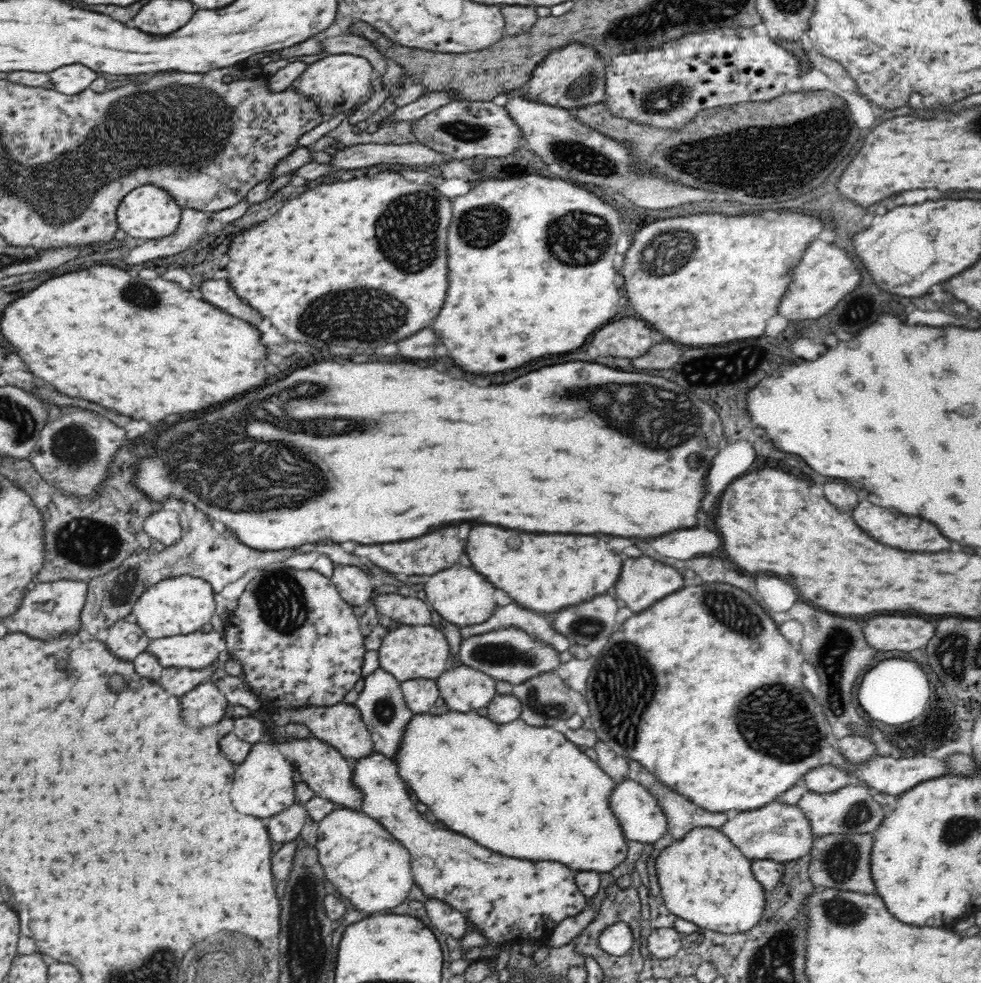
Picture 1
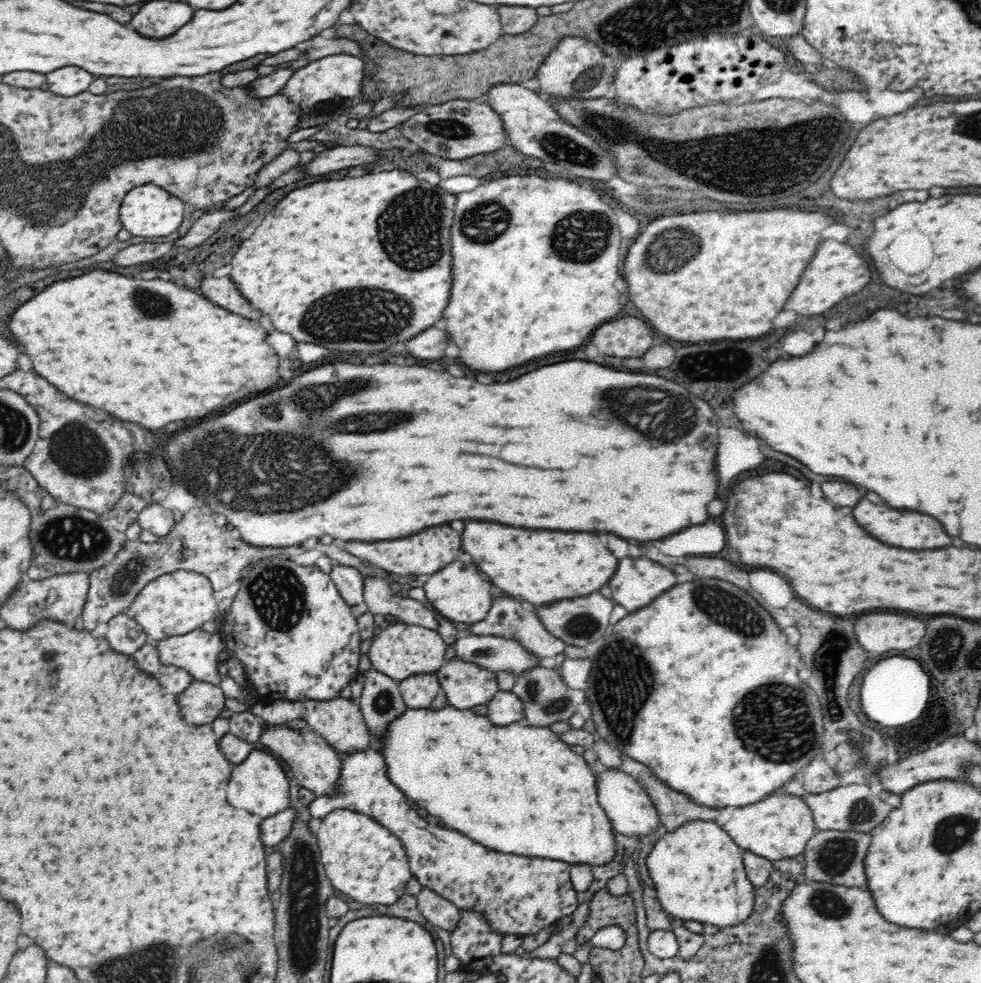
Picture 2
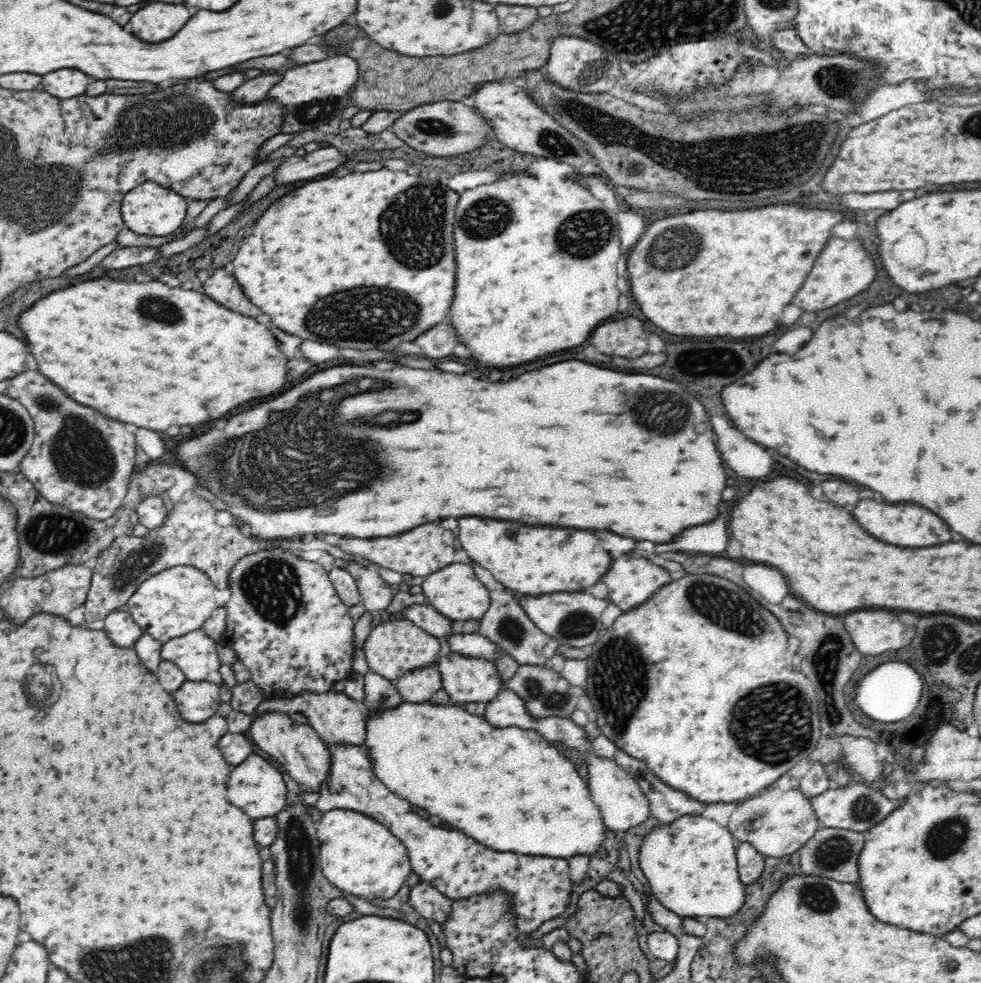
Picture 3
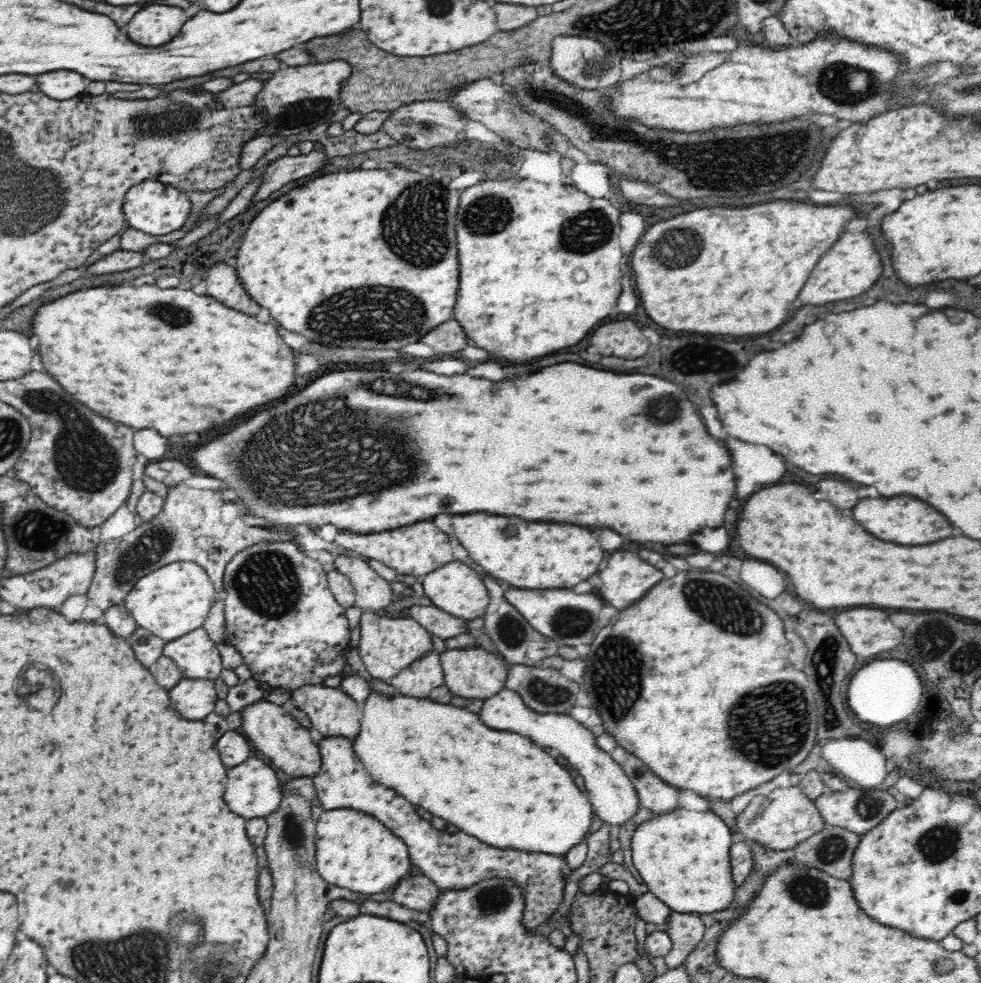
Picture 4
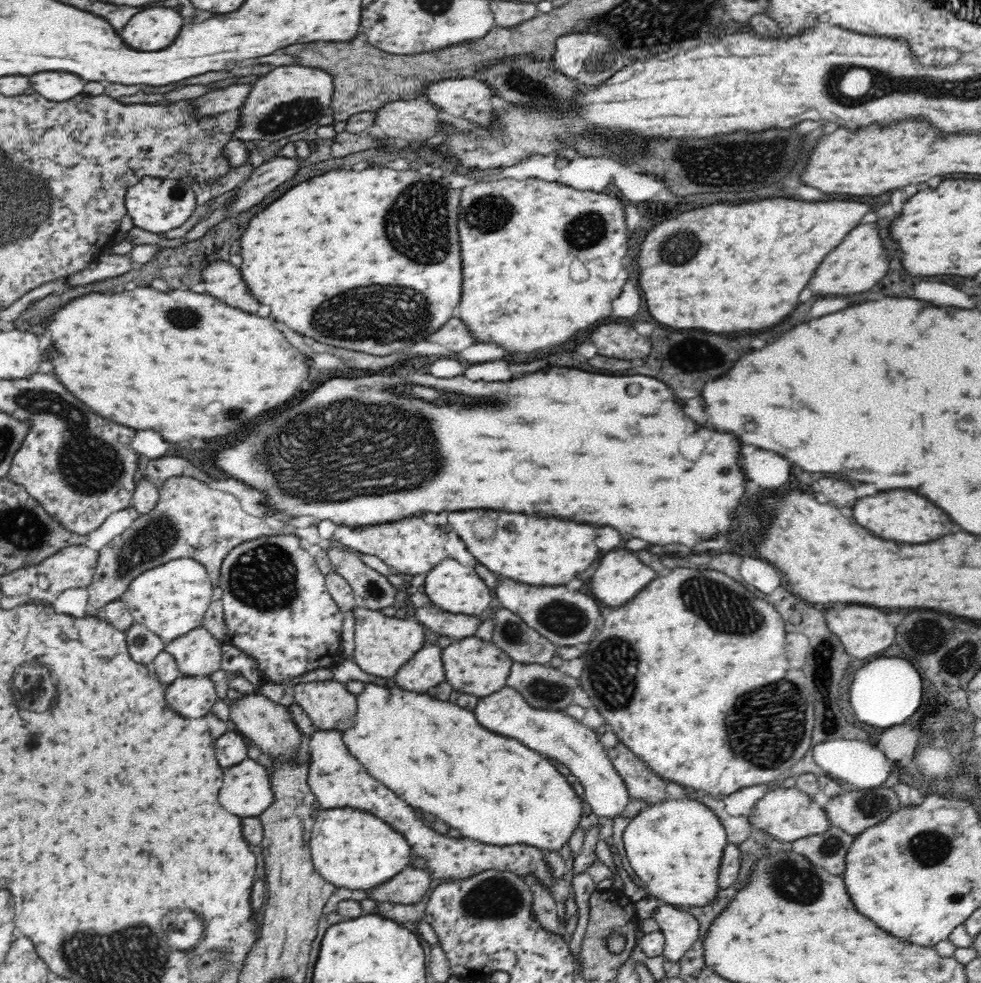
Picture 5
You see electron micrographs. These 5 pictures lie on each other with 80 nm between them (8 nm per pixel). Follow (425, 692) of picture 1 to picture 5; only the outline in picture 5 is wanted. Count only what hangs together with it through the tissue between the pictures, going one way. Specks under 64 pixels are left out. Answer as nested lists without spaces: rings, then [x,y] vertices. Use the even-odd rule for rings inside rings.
[[[426,644],[393,676],[400,688],[424,693],[428,688],[445,681],[441,656],[442,645]]]

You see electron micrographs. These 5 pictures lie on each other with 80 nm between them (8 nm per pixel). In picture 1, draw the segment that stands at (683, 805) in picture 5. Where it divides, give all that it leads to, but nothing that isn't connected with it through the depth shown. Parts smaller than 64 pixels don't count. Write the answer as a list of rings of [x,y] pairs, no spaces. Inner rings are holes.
[[[696,826],[690,828],[678,840],[672,840],[654,862],[660,894],[666,909],[673,915],[697,924],[699,928],[732,934],[746,932],[758,922],[764,912],[765,888],[754,879],[750,869],[750,859],[736,848],[736,845],[724,834],[721,829],[711,826]]]

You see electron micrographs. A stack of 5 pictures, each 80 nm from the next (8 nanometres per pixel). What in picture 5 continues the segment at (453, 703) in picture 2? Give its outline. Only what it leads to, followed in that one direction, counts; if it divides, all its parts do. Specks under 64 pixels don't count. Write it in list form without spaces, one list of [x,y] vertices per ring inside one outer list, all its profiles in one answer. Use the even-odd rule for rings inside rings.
[[[476,635],[442,644],[441,656],[445,668],[445,680],[454,689],[474,696],[488,696],[507,686],[512,659],[491,640],[484,641]]]

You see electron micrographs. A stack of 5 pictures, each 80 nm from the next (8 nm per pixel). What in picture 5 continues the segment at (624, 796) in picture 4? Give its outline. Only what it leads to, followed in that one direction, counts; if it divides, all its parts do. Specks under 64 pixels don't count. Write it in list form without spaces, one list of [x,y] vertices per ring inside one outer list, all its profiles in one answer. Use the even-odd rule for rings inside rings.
[[[508,686],[478,698],[474,714],[476,720],[490,732],[516,738],[524,747],[542,754],[546,759],[564,764],[583,787],[583,797],[590,804],[594,815],[616,818],[626,808],[630,797],[624,779],[616,773],[599,737],[583,722],[563,711],[534,708],[520,692]]]

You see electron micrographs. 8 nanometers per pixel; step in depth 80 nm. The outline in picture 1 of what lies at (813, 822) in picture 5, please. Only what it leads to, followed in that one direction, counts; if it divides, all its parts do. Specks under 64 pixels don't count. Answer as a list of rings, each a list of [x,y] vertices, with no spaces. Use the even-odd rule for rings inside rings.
[[[780,797],[763,807],[739,811],[732,820],[726,820],[720,829],[744,853],[744,857],[782,864],[808,855],[815,837],[804,811],[797,804],[780,801]]]

